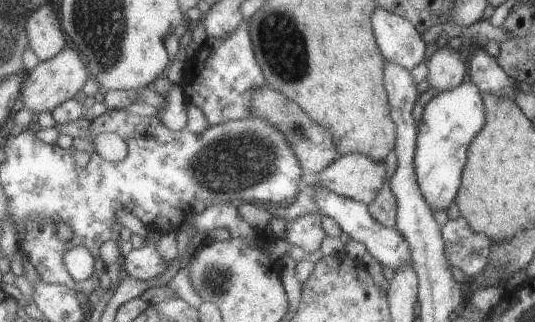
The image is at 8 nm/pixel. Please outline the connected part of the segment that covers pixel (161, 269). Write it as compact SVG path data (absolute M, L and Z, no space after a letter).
M146 244L142 249L134 249L125 255L124 273L129 273L140 281L147 281L162 275L168 269L168 262L153 244Z

